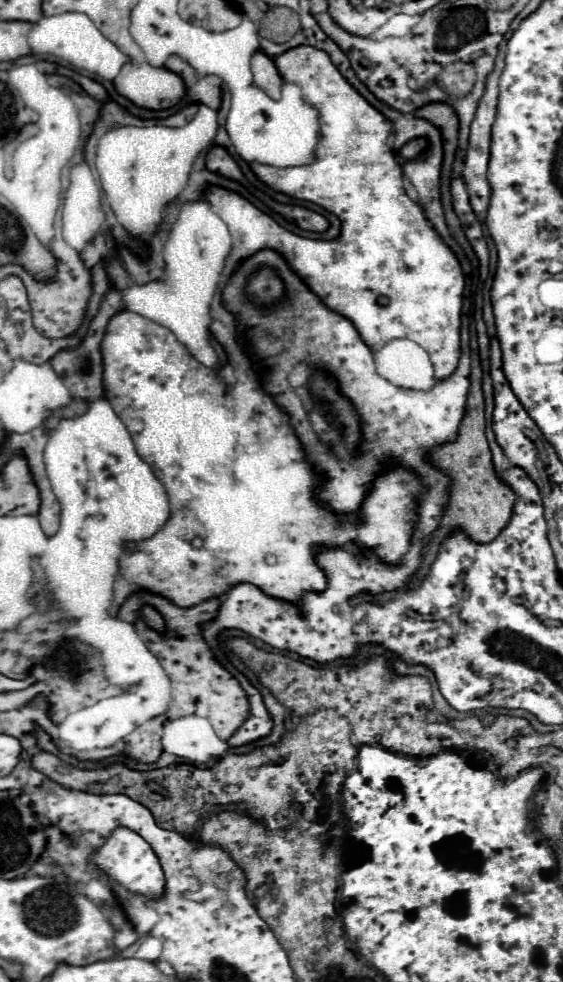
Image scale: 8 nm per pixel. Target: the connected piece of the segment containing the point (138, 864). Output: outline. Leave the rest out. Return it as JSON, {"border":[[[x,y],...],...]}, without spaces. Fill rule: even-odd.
{"border":[[[116,829],[112,833],[112,837],[106,841],[106,845],[102,845],[94,855],[92,855],[92,861],[102,869],[106,871],[112,879],[116,879],[118,883],[122,883],[126,889],[134,891],[134,893],[142,893],[144,897],[150,897],[150,899],[156,899],[160,897],[162,893],[162,887],[164,887],[164,873],[162,873],[162,867],[158,863],[158,857],[154,855],[154,851],[150,849],[150,845],[140,837],[136,835],[134,831],[130,829]]]}

